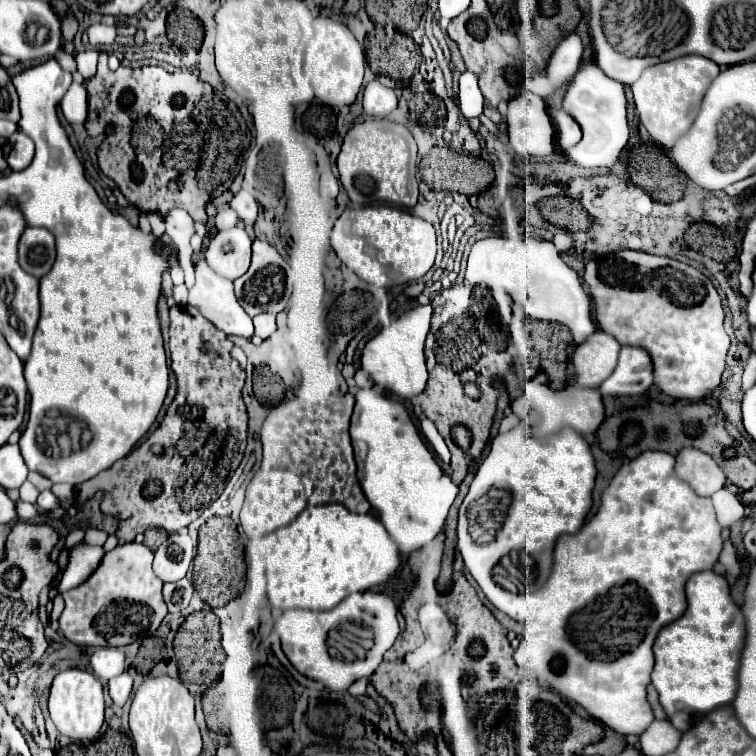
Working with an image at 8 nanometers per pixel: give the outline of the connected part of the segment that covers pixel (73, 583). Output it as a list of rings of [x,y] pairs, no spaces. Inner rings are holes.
[[[85,541],[81,545],[75,545],[69,551],[69,563],[63,571],[59,591],[73,589],[81,585],[85,579],[89,579],[89,575],[99,567],[103,555],[105,555],[103,545],[89,545]]]

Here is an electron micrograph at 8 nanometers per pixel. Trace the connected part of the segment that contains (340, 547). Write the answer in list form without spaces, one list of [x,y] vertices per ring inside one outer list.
[[[343,505],[307,507],[291,525],[261,539],[267,597],[277,609],[333,609],[349,593],[387,583],[399,567],[397,545],[371,513],[357,515]]]

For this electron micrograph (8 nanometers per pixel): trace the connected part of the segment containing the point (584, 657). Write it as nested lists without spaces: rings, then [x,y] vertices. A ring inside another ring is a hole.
[[[643,451],[641,455],[637,455],[635,459],[623,463],[619,467],[619,471],[611,479],[609,487],[601,495],[599,511],[589,521],[585,521],[585,525],[579,529],[579,533],[575,533],[575,535],[561,535],[557,539],[555,555],[553,555],[555,563],[553,563],[553,571],[549,575],[545,587],[541,587],[533,595],[527,595],[525,597],[527,605],[523,603],[521,611],[517,615],[521,625],[523,625],[523,633],[521,633],[521,643],[519,643],[513,659],[517,661],[519,667],[531,671],[537,679],[547,681],[551,685],[551,689],[555,689],[561,695],[573,699],[583,709],[587,709],[595,719],[603,721],[605,725],[609,725],[617,733],[641,735],[651,725],[651,721],[655,719],[653,711],[651,711],[651,707],[647,703],[647,685],[649,685],[649,675],[651,675],[651,669],[653,669],[653,649],[651,649],[653,647],[653,639],[657,637],[657,631],[661,627],[669,625],[673,619],[677,619],[677,617],[681,617],[685,613],[685,583],[687,583],[689,575],[693,575],[697,571],[713,569],[715,563],[717,563],[717,557],[721,553],[721,547],[723,547],[721,527],[719,527],[719,523],[715,519],[715,509],[713,509],[711,499],[709,497],[699,497],[689,487],[689,483],[681,481],[675,475],[675,457],[671,453],[665,453],[665,451],[647,451],[645,453]],[[553,657],[563,657],[565,669],[561,673],[553,673],[551,671],[549,663],[551,663]]]

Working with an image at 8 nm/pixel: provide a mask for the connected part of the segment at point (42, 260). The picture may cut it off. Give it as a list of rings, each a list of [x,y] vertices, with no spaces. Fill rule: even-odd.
[[[27,227],[19,239],[19,265],[33,277],[49,273],[55,261],[55,237],[43,227]]]

